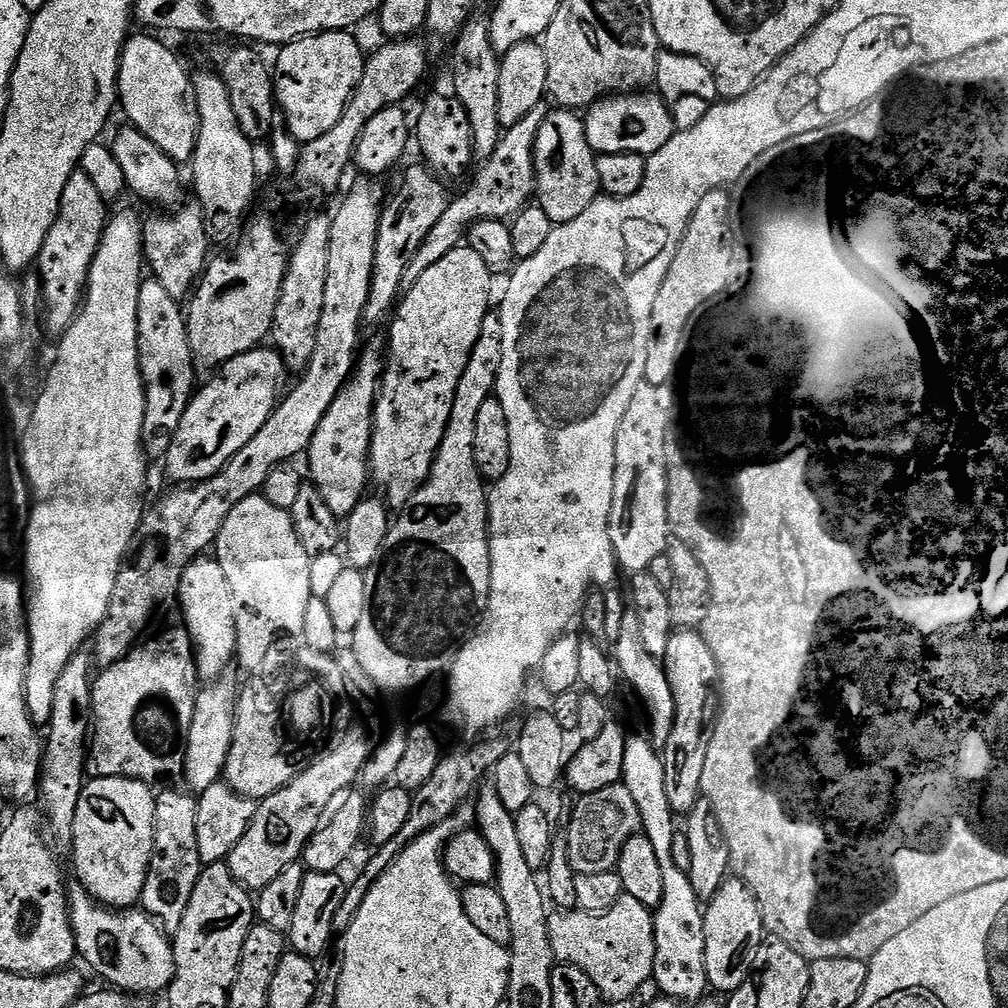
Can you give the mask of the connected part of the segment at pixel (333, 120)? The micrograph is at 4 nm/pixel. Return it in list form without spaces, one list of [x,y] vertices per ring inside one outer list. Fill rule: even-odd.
[[[348,30],[318,32],[279,49],[276,68],[274,64],[276,103],[282,113],[283,127],[301,145],[322,138],[322,134],[337,124],[352,98],[356,83],[362,78],[366,52],[360,49],[352,35]]]

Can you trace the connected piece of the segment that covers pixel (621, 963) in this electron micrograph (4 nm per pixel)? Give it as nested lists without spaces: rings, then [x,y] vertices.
[[[623,894],[608,912],[590,913],[580,909],[553,911],[548,917],[548,933],[553,959],[557,963],[572,964],[584,969],[599,988],[605,1000],[622,1002],[632,997],[646,982],[651,981],[654,966],[653,911],[639,902],[638,898]]]

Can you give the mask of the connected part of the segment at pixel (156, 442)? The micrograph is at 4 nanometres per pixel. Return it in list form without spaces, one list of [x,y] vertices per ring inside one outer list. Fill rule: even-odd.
[[[155,278],[141,279],[138,290],[138,358],[148,393],[144,447],[153,461],[160,462],[168,452],[172,435],[178,430],[178,422],[182,422],[182,414],[186,414],[192,401],[198,373],[192,365],[185,309],[181,301],[170,298],[162,282]]]

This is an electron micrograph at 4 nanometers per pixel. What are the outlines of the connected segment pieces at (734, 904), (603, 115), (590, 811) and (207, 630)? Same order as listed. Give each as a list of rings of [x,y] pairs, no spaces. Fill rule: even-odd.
[[[739,878],[725,880],[718,894],[714,894],[714,898],[707,901],[704,908],[704,933],[706,934],[706,978],[709,989],[713,993],[715,991],[724,992],[723,994],[737,992],[752,975],[752,957],[766,936],[764,916],[760,912],[756,896],[743,880]]]
[[[637,90],[631,94],[613,94],[597,100],[583,113],[582,119],[586,138],[593,152],[606,154],[622,154],[633,152],[645,158],[654,155],[677,131],[672,112],[664,103],[664,97],[648,90]]]
[[[623,782],[606,786],[606,790],[586,792],[579,797],[572,821],[568,824],[568,853],[577,874],[602,874],[615,869],[626,842],[641,831],[638,806]]]
[[[208,554],[192,560],[180,579],[179,600],[184,611],[183,627],[187,628],[196,650],[196,671],[205,681],[211,682],[229,669],[228,663],[236,656],[237,606],[232,601],[230,582],[226,582],[219,560]]]

